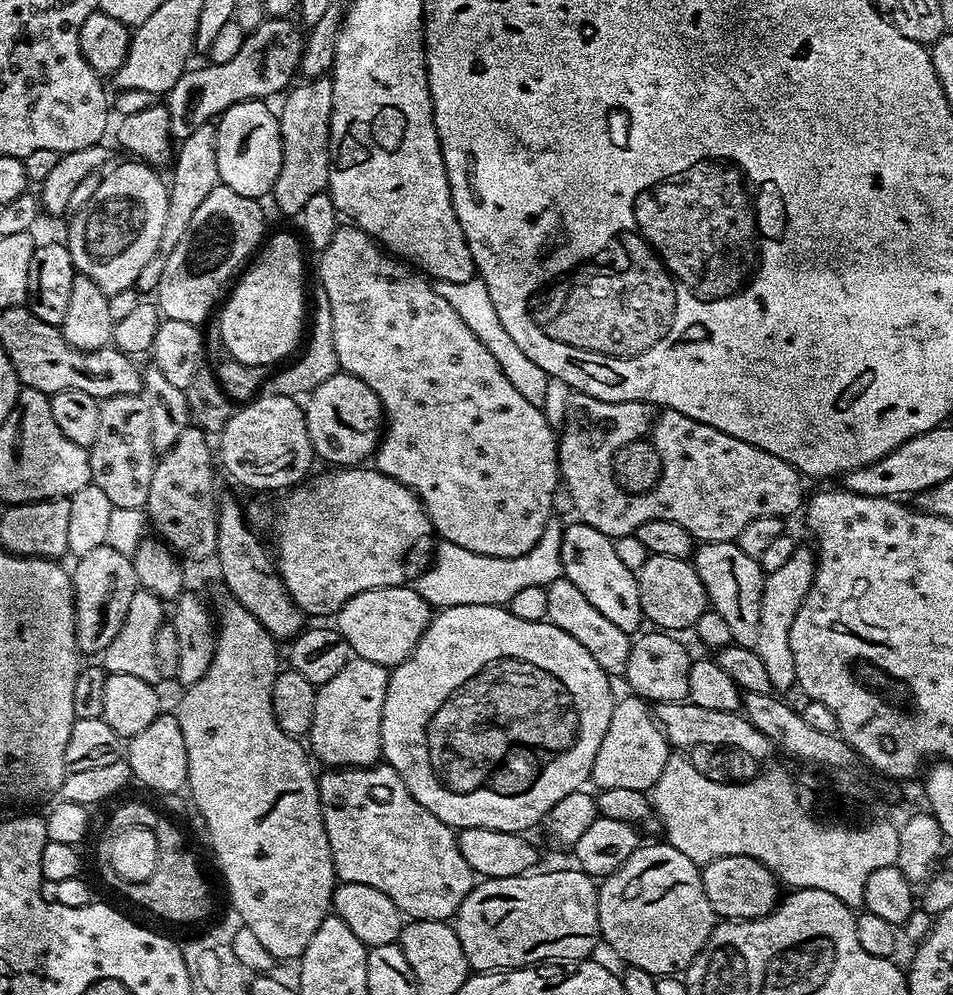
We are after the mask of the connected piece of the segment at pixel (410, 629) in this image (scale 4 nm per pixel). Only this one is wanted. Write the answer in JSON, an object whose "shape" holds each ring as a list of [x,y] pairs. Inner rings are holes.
{"shape":[[[415,587],[375,588],[343,604],[334,617],[334,624],[339,628],[342,638],[350,642],[353,653],[359,659],[395,666],[416,649],[433,615],[433,609],[416,593]]]}

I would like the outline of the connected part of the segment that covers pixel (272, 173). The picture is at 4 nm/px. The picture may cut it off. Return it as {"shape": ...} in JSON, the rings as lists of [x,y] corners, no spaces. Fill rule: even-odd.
{"shape":[[[247,100],[230,106],[215,121],[217,132],[217,164],[219,183],[224,184],[234,194],[242,194],[242,198],[259,201],[260,196],[267,197],[272,187],[278,182],[278,170],[282,170],[282,134],[280,133],[280,117],[262,100]]]}

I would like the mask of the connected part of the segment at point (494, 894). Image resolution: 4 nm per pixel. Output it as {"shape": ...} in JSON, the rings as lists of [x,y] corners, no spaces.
{"shape":[[[579,867],[560,868],[557,872],[540,872],[541,870],[533,870],[524,873],[523,876],[515,876],[514,878],[494,878],[493,880],[484,878],[479,881],[470,890],[470,894],[466,894],[466,898],[462,902],[462,906],[456,911],[454,917],[454,927],[458,934],[458,942],[462,942],[462,954],[466,954],[466,962],[469,969],[473,973],[481,972],[498,972],[501,970],[511,970],[514,968],[526,968],[529,966],[539,966],[545,962],[567,962],[570,960],[586,960],[593,955],[592,952],[596,948],[596,943],[601,943],[600,923],[598,922],[598,884],[593,877],[587,872],[581,872]]]}

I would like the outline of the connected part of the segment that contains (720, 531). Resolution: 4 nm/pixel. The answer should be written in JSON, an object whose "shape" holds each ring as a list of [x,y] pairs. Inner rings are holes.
{"shape":[[[576,392],[575,394],[569,396],[572,397],[569,398],[568,405],[566,405],[564,408],[564,429],[561,427],[558,432],[558,447],[560,449],[560,480],[562,481],[563,487],[564,484],[566,487],[568,487],[568,496],[570,499],[572,499],[572,504],[574,507],[576,507],[577,514],[580,515],[577,516],[579,523],[594,526],[594,530],[598,530],[602,534],[606,534],[607,536],[611,536],[613,538],[617,536],[631,536],[638,530],[638,526],[642,526],[642,522],[665,520],[666,522],[678,522],[678,526],[682,526],[682,530],[686,530],[689,534],[691,534],[692,539],[697,542],[722,542],[723,540],[735,541],[736,536],[738,534],[742,534],[742,530],[746,530],[746,526],[750,526],[750,522],[754,522],[763,516],[783,516],[785,518],[791,518],[791,516],[794,515],[799,508],[801,511],[802,505],[805,503],[806,492],[804,496],[803,484],[805,481],[802,479],[801,473],[797,472],[795,466],[786,463],[782,458],[778,458],[766,450],[750,446],[746,442],[742,442],[738,438],[734,438],[730,434],[726,434],[714,426],[706,426],[702,422],[698,422],[694,418],[690,418],[686,414],[682,414],[673,408],[659,408],[654,404],[644,404],[641,400],[631,400],[630,402],[606,402],[605,400],[599,400],[593,396],[588,396],[585,394],[585,392]]]}

